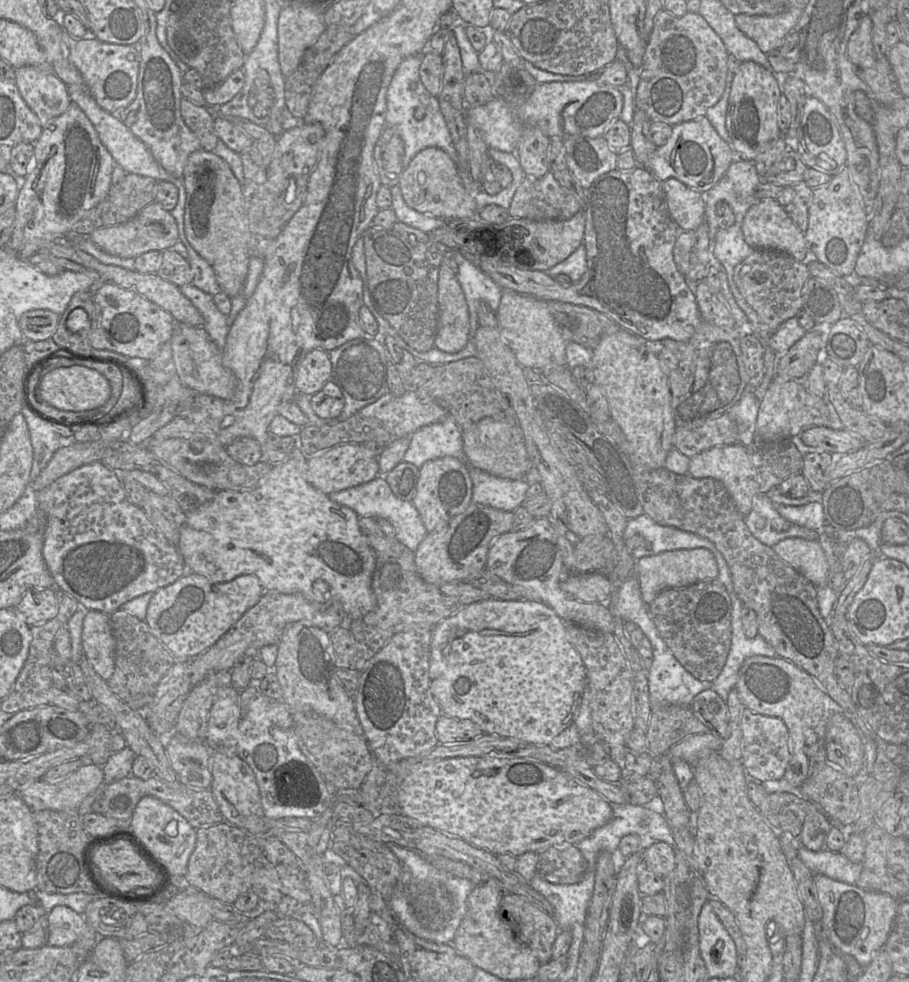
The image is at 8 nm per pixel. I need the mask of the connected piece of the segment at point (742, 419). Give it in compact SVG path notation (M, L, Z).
M747 384L740 400L727 411L737 426L738 443L747 446L755 441L759 406L760 399L755 395L755 388Z

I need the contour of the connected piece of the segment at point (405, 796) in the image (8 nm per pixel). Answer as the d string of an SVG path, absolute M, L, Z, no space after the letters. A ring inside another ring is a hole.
M501 755L455 757L423 761L416 765L401 783L398 794L398 804L402 815L415 818L423 825L459 836L465 841L479 848L488 850L493 854L499 855L507 853L516 857L530 851L539 853L552 846L568 844L576 845L588 837L595 829L608 823L612 818L611 803L603 798L599 793L580 783L565 771L533 758L503 757Z

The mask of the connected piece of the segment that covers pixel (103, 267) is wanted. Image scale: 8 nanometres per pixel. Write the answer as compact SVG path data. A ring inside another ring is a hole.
M75 246L75 249L84 266L89 270L97 272L98 276L100 276L104 282L112 282L124 289L139 293L151 302L159 305L161 308L169 312L177 323L186 323L192 326L204 327L204 318L202 314L181 292L180 287L177 285L162 279L156 273L142 274L136 270L129 270L116 265L103 264L79 247Z

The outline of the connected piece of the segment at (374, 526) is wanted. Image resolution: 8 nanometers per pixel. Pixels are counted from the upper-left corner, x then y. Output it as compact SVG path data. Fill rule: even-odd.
M360 517L358 520L360 531L365 536L369 546L373 549L376 557L375 569L372 574L371 588L376 596L375 607L362 617L348 620L346 625L352 633L356 654L352 668L359 672L366 669L369 660L397 633L413 627L435 626L445 618L456 613L463 607L488 598L487 594L473 586L469 581L450 582L443 585L434 585L425 582L419 575L414 552L399 542L395 537L388 537L382 531L374 517Z

